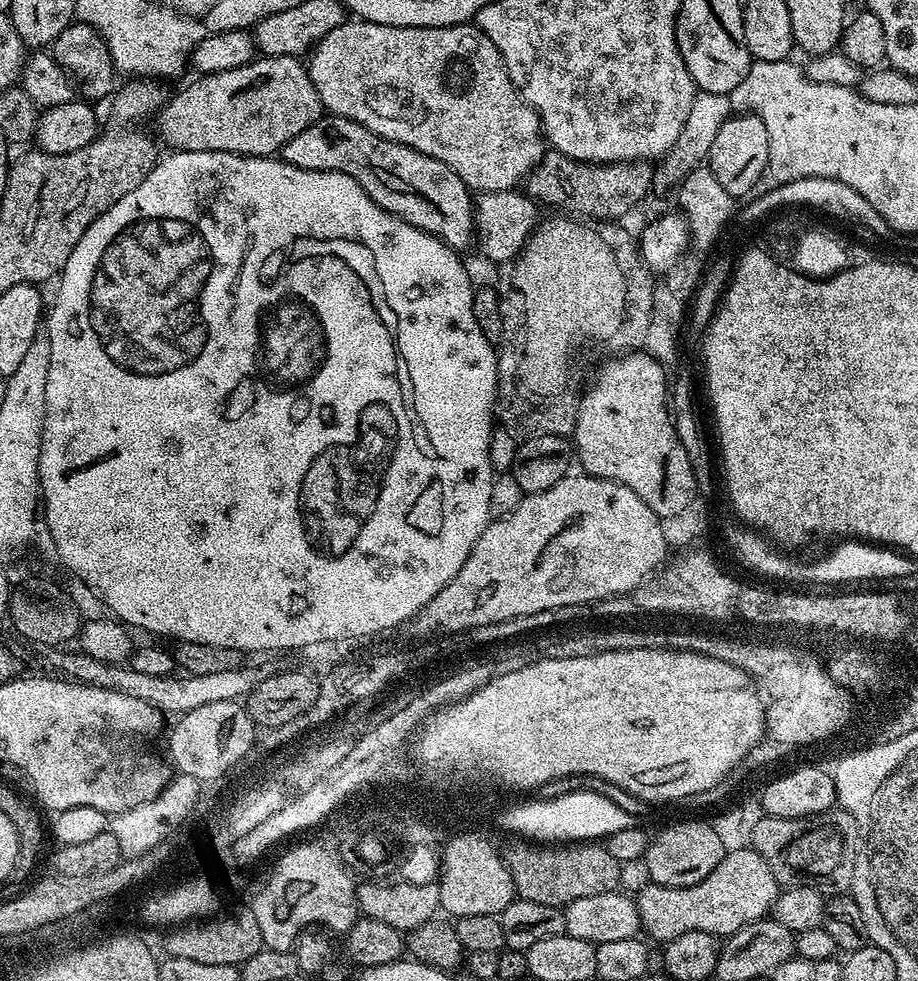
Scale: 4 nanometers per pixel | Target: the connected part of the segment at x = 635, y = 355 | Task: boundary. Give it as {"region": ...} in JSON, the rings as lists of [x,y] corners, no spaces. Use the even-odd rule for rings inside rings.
{"region":[[[629,351],[627,354],[620,354],[617,360],[612,360],[609,364],[604,364],[600,368],[600,373],[596,376],[596,381],[588,388],[588,393],[581,395],[578,400],[576,410],[576,424],[572,427],[570,433],[571,443],[574,445],[574,456],[580,459],[580,464],[585,473],[590,476],[597,476],[600,480],[613,480],[622,486],[626,486],[630,490],[634,490],[634,494],[638,494],[638,498],[642,498],[642,502],[646,502],[646,506],[650,506],[650,510],[658,517],[667,518],[670,516],[681,514],[691,503],[694,503],[698,497],[698,485],[696,483],[696,475],[692,469],[692,463],[686,450],[682,446],[682,442],[676,433],[673,413],[670,411],[670,376],[666,373],[665,365],[649,356],[647,351]]]}

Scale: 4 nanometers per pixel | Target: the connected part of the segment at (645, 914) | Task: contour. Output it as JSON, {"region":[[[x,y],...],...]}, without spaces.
{"region":[[[744,846],[725,851],[722,862],[694,886],[671,888],[650,882],[635,893],[634,899],[643,935],[649,941],[667,942],[691,932],[717,938],[732,936],[747,924],[767,917],[781,891],[782,885],[774,878],[770,866],[752,847]]]}

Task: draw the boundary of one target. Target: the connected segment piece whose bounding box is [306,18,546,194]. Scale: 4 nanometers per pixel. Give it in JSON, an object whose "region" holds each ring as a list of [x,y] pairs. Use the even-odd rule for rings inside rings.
{"region":[[[352,18],[320,40],[312,49],[306,67],[320,100],[331,115],[350,118],[379,136],[388,134],[388,140],[404,138],[406,146],[422,154],[430,154],[430,158],[446,162],[446,166],[450,166],[450,170],[454,170],[454,174],[458,174],[458,178],[462,178],[462,182],[473,193],[519,189],[544,157],[546,137],[544,127],[540,124],[540,115],[520,97],[520,91],[514,86],[514,82],[510,82],[510,74],[506,74],[506,66],[502,54],[498,54],[498,46],[494,46],[494,42],[490,42],[490,38],[486,38],[484,31],[476,27],[475,23],[451,24],[441,28],[399,28]],[[448,34],[452,34],[452,70],[448,76],[448,84],[452,84],[452,90],[446,88],[432,92],[432,96],[438,96],[438,102],[442,102],[438,106],[442,108],[442,114],[438,114],[440,124],[424,124],[416,130],[410,128],[412,132],[390,130],[396,126],[390,124],[390,118],[376,118],[378,112],[370,108],[368,92],[374,94],[378,86],[382,92],[384,86],[398,84],[398,76],[402,72],[398,68],[410,68],[408,76],[412,78],[408,78],[408,84],[414,84],[414,74],[420,78],[416,82],[440,84],[444,70],[448,70]]]}

